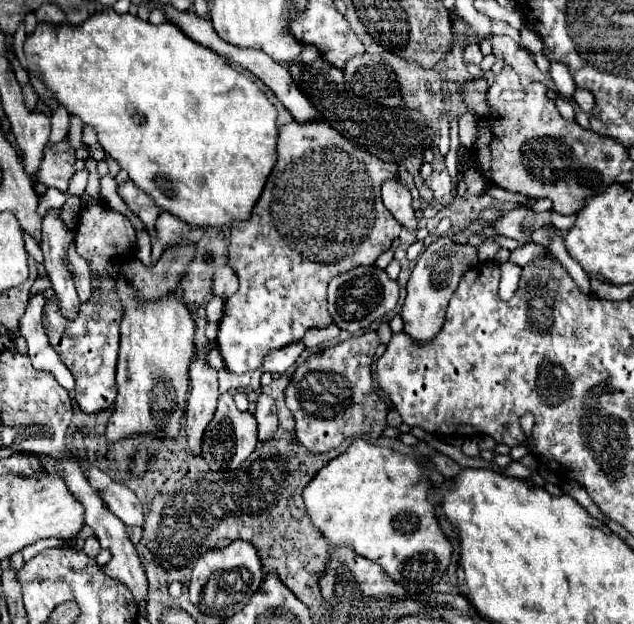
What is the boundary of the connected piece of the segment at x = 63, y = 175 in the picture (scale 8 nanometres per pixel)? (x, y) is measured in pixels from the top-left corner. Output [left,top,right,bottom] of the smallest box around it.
[35,138,77,194]

